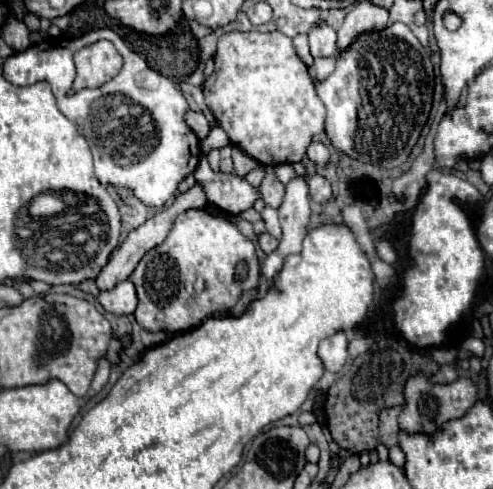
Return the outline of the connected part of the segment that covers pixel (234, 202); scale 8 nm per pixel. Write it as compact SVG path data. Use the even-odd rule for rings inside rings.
M205 154L199 158L199 166L193 176L205 186L207 200L229 214L241 214L249 210L261 196L259 190L245 178L239 178L237 174L213 172Z

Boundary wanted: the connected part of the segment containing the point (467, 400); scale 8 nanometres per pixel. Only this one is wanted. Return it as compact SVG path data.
M417 374L413 378L409 378L409 382L405 384L405 408L399 414L399 428L407 434L435 434L439 432L441 424L453 420L453 418L461 418L465 416L465 412L469 408L475 406L477 402L477 388L473 386L473 382L469 378L457 378L451 384L431 384L429 378L425 378L423 374Z

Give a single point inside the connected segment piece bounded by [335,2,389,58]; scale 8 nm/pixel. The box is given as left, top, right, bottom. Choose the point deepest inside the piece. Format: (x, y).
(365, 17)

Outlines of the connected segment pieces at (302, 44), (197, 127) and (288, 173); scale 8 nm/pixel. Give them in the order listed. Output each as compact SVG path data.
M299 34L293 38L293 44L295 44L295 50L297 50L297 56L307 64L311 66L313 64L313 56L309 52L309 42L307 42L307 36L305 34Z
M189 112L185 120L187 120L189 128L191 128L201 140L207 136L207 132L209 132L209 120L207 120L201 112Z
M277 164L277 166L275 166L275 176L277 176L277 180L281 180L283 184L287 184L289 180L297 178L297 172L293 172L289 164Z

